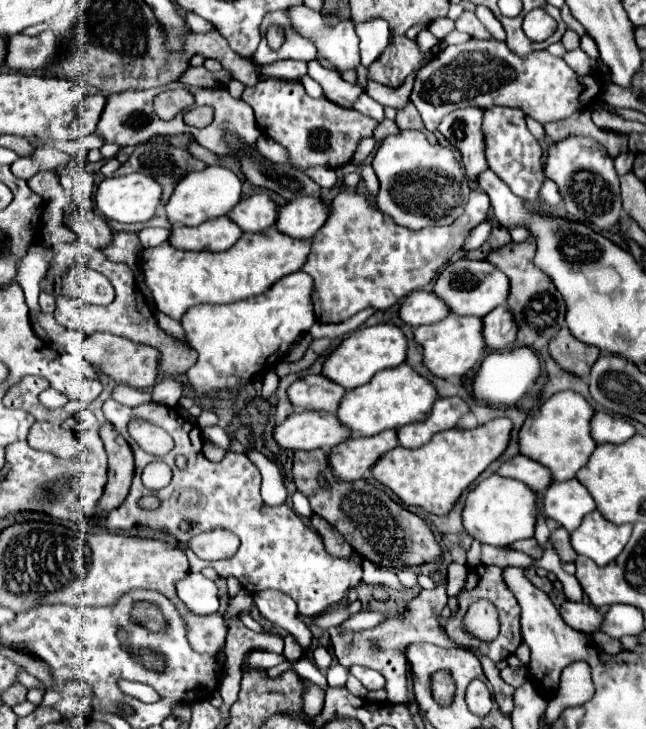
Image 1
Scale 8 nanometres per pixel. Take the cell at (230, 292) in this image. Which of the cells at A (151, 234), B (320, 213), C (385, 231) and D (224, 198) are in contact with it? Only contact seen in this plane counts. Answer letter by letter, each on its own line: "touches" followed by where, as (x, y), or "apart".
A: touches (154, 246)
B: touches (290, 236)
C: touches (307, 254)
D: apart

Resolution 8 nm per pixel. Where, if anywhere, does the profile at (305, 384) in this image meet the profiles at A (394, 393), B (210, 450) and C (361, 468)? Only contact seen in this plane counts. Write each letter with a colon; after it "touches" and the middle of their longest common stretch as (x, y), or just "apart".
A: touches (339, 401)
B: apart
C: apart

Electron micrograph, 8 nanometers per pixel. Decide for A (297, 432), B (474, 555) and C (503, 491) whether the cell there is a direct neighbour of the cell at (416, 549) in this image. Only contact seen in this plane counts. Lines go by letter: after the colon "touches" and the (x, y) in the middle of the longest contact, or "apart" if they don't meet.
A: touches (309, 450)
B: apart
C: apart

